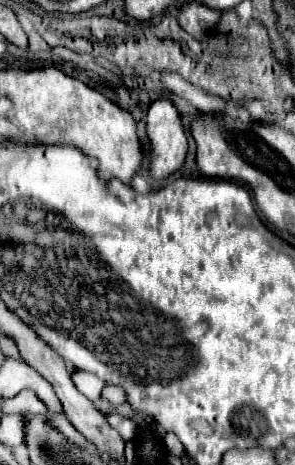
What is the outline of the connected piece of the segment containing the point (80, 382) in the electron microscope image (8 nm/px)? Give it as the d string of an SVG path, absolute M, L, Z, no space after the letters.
M69 366L69 376L71 376L71 380L75 382L75 386L79 388L79 392L83 392L98 409L98 401L100 400L101 392L103 390L103 382L101 382L97 376L93 376L93 374L75 372L71 366Z

